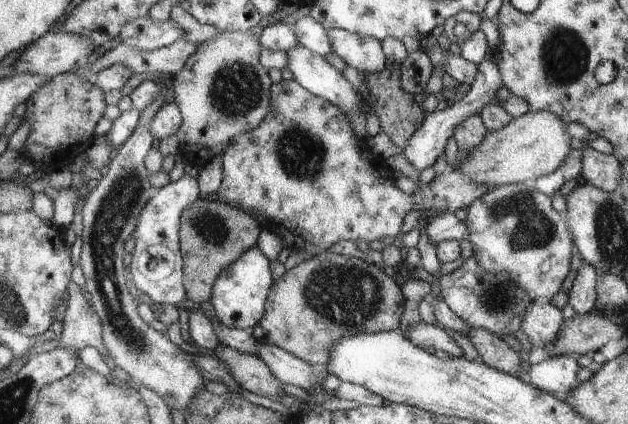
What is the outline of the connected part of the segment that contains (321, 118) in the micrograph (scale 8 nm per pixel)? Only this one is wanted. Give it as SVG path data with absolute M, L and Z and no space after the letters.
M290 79L289 81L282 80L279 83L272 84L271 86L271 111L268 112L267 118L259 124L258 127L251 131L244 132L240 136L234 138L234 142L230 142L226 151L222 152L222 166L223 166L223 179L220 188L216 192L216 196L224 204L232 205L237 209L243 209L245 213L254 212L258 218L264 218L265 227L267 224L272 226L280 226L280 236L284 238L283 244L286 248L298 248L298 250L307 250L313 255L319 255L320 252L328 251L330 246L336 244L336 242L342 242L342 240L364 240L364 242L372 242L373 240L380 240L380 238L398 238L398 232L402 228L402 222L406 218L406 214L410 210L419 210L425 213L435 211L437 213L454 213L458 208L466 209L474 200L478 200L480 196L484 196L486 192L492 190L491 186L486 184L476 184L472 180L468 180L468 176L460 174L458 171L446 171L440 175L436 175L430 185L423 185L420 189L417 187L412 194L404 194L402 190L396 188L394 184L394 170L392 170L385 158L376 155L368 146L364 140L359 139L350 122L346 120L346 116L342 114L341 110L331 101L324 100L323 97L316 96L315 93L308 92L299 81Z

